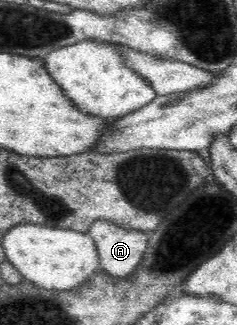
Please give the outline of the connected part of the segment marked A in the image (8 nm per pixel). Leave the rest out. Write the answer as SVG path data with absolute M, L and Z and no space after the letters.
M96 220L88 233L99 253L100 270L108 272L114 280L133 274L145 257L149 234L128 231L108 220Z

